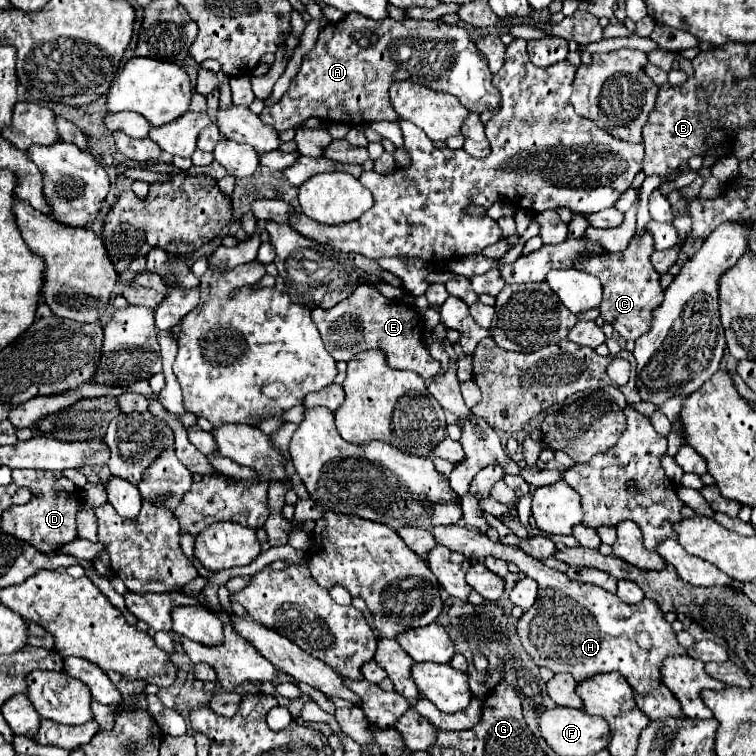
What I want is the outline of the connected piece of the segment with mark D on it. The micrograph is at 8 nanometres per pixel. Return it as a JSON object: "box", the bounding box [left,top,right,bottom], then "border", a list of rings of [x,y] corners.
{"box":[1,470,83,552],"border":[[[13,470],[13,482],[17,486],[27,486],[33,492],[33,498],[25,506],[13,506],[3,512],[1,532],[17,536],[33,544],[41,552],[57,552],[61,546],[77,538],[75,516],[83,506],[81,490],[63,474],[63,472],[33,472],[33,470]]]}

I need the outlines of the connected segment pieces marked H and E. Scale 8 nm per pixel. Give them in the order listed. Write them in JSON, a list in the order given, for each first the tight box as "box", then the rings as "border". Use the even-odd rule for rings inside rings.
[{"box":[431,526,687,696],"border":[[[441,526],[431,530],[439,544],[447,546],[453,552],[461,552],[473,562],[479,562],[487,556],[513,562],[525,576],[531,576],[539,584],[539,598],[531,610],[527,610],[517,624],[517,634],[523,642],[525,652],[539,664],[553,672],[569,672],[575,682],[589,680],[589,676],[619,672],[625,676],[629,686],[647,696],[663,686],[661,664],[667,656],[681,654],[687,650],[677,642],[677,634],[671,624],[665,620],[663,610],[657,602],[643,598],[641,604],[625,604],[615,594],[595,586],[573,582],[567,574],[537,562],[531,556],[525,556],[517,546],[507,546],[501,542],[489,540],[487,534],[465,528],[465,526]]]},{"box":[313,284,441,380],"border":[[[361,284],[357,286],[357,290],[343,302],[339,302],[337,306],[333,306],[331,310],[323,310],[323,308],[315,308],[313,310],[313,322],[317,324],[319,332],[321,332],[321,338],[323,338],[323,344],[327,348],[327,352],[335,358],[335,360],[353,360],[353,356],[357,356],[359,352],[363,350],[383,350],[385,352],[385,358],[387,358],[387,364],[389,368],[395,368],[395,370],[411,370],[411,372],[417,372],[421,374],[425,380],[435,376],[441,368],[441,362],[435,360],[429,350],[427,350],[427,344],[425,344],[425,320],[421,318],[419,310],[415,306],[409,306],[409,304],[401,304],[401,302],[395,302],[395,300],[389,300],[385,298],[379,290],[377,290],[377,284]]]}]

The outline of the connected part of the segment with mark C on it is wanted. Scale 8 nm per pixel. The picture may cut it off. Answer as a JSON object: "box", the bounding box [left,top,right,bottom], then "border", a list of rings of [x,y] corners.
{"box":[577,234,663,340],"border":[[[643,234],[639,240],[631,240],[631,244],[627,246],[627,250],[623,252],[609,252],[607,256],[587,256],[577,260],[577,270],[585,270],[593,276],[597,276],[603,284],[603,302],[599,306],[601,316],[611,322],[611,326],[625,338],[625,340],[637,340],[643,332],[649,330],[651,326],[651,310],[657,308],[663,302],[663,288],[659,286],[659,274],[655,272],[655,268],[651,266],[651,256],[653,252],[653,238],[651,234]]]}

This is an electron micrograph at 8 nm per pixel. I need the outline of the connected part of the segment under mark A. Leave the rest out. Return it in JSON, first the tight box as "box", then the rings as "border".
{"box":[259,12,501,132],"border":[[[351,12],[341,22],[327,24],[321,30],[315,48],[303,58],[301,70],[297,78],[291,82],[289,90],[277,104],[265,106],[259,116],[263,122],[277,128],[277,132],[299,126],[303,120],[311,116],[317,116],[325,122],[343,122],[349,126],[363,126],[377,120],[395,122],[397,112],[393,112],[389,100],[389,88],[395,80],[413,80],[431,90],[449,92],[457,96],[465,108],[481,114],[483,110],[495,110],[501,104],[501,92],[493,86],[492,78],[493,74],[489,72],[487,61],[481,56],[481,52],[477,52],[471,34],[461,26],[451,26],[445,24],[443,20],[411,20],[411,18],[403,22],[395,22],[391,18],[375,22],[357,12]]]}

